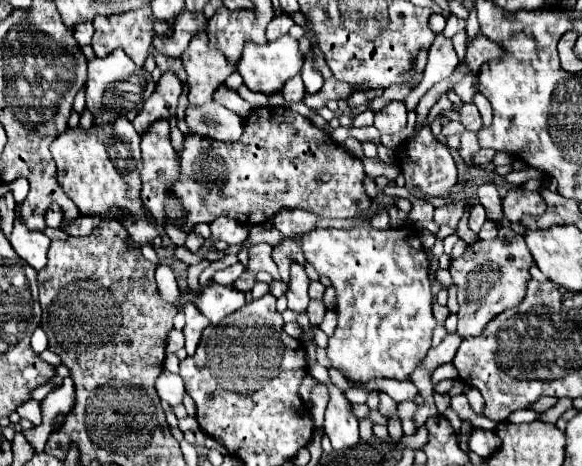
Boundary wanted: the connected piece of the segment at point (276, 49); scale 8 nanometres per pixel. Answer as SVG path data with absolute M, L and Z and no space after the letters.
M283 35L275 41L267 41L265 45L255 45L253 41L247 41L241 53L241 59L237 61L237 73L243 77L243 83L257 93L271 95L275 91L281 91L285 81L295 77L303 67L303 55L297 47L297 39L291 35Z

